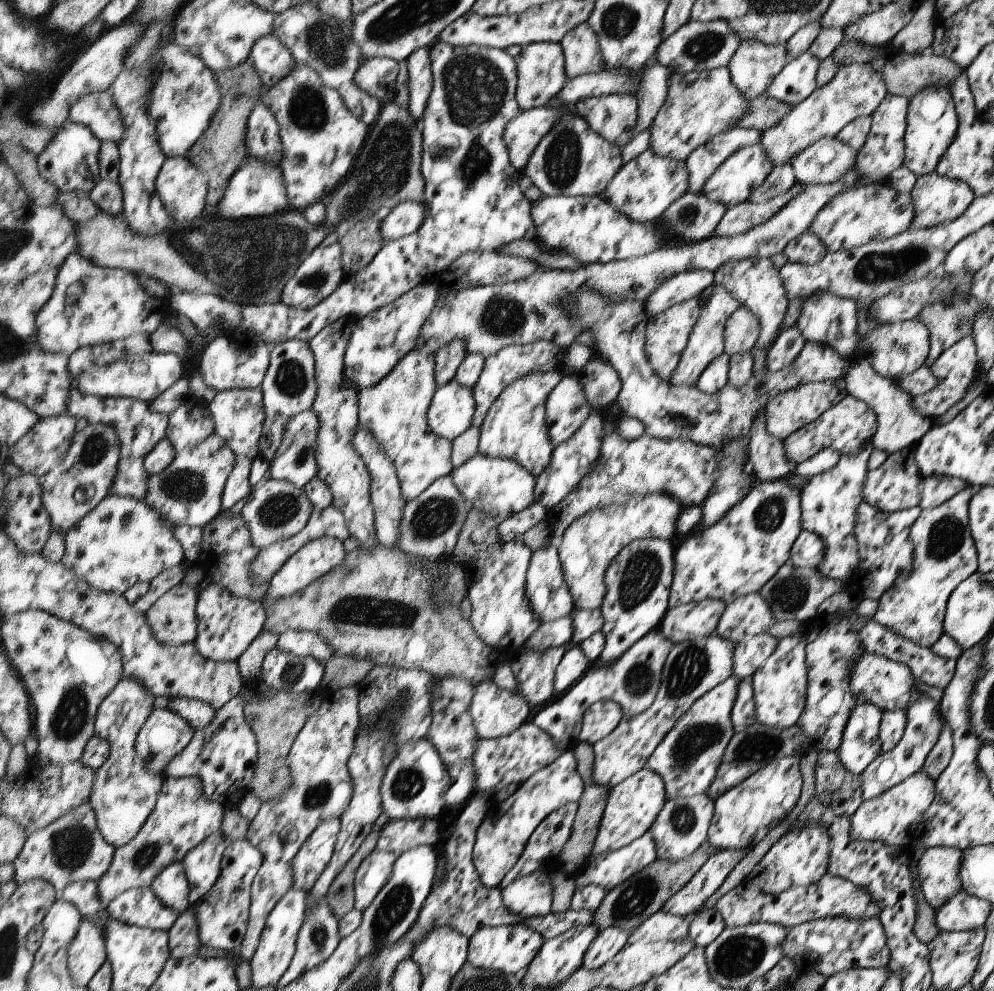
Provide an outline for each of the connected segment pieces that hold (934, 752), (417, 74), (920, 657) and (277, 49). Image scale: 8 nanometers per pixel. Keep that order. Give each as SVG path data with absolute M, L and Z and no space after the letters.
M941 717L941 733L938 742L930 750L926 762L921 770L931 779L936 780L944 769L950 764L953 755L953 730L949 727L948 721Z
M422 47L414 51L406 59L408 66L409 112L422 122L432 89L433 74L431 73L431 60L429 47Z
M873 620L866 623L859 635L866 652L909 665L916 677L916 682L924 682L928 686L935 686L944 690L954 676L957 659L942 658L934 654L929 647L920 646L917 642L891 631Z
M273 32L261 36L253 44L249 56L263 82L262 90L269 89L286 78L297 64L293 59L293 53L281 43L281 40L278 40Z

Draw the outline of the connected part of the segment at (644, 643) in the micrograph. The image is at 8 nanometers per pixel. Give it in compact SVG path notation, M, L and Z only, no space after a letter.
M659 629L650 631L634 643L620 659L606 666L592 666L580 680L565 692L556 702L544 706L533 716L532 723L547 732L559 749L574 748L580 741L581 726L586 710L602 699L617 701L621 705L624 718L640 715L653 706L660 688L662 669L673 641L664 637Z

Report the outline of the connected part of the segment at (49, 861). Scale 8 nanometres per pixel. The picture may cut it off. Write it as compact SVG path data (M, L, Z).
M90 800L49 827L28 837L25 849L14 863L17 872L16 882L19 887L34 879L44 879L54 884L60 892L58 898L61 899L61 891L70 881L99 881L113 866L117 849L106 840L99 825L97 812Z

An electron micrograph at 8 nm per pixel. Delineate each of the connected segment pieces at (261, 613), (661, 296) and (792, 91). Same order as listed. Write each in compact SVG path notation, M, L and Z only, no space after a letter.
M218 583L200 590L197 606L198 636L194 642L203 657L214 662L237 661L264 630L268 614L256 600L235 597Z
M710 269L688 271L667 280L645 301L648 317L658 315L673 304L698 298L702 291L716 282L716 273Z
M805 52L795 61L785 65L777 78L770 84L765 96L787 104L789 107L795 107L817 88L818 67L818 60L814 59L810 53Z

